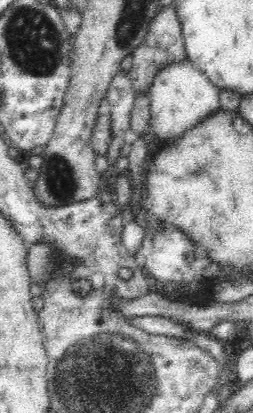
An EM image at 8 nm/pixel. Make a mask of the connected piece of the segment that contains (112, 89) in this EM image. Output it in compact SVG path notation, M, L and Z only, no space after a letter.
M116 70L106 88L105 102L107 111L111 114L112 138L105 156L107 163L114 166L120 156L120 148L126 143L126 137L131 133L131 113L134 108L135 90L126 70Z

